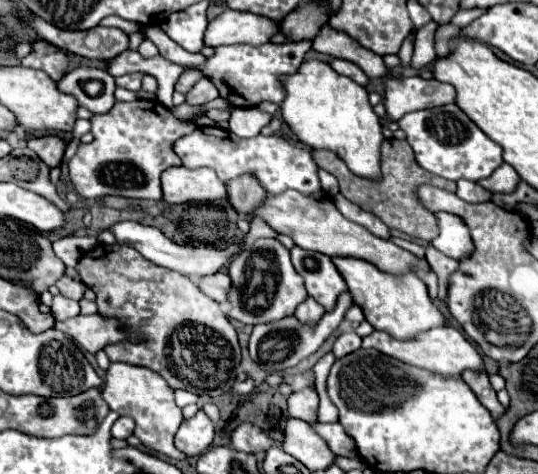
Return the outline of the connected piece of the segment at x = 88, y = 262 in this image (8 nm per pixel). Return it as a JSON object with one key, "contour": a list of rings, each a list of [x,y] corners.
{"contour":[[[104,245],[82,253],[76,271],[84,285],[96,293],[100,315],[114,317],[126,329],[140,333],[142,343],[116,343],[106,349],[110,361],[150,367],[162,375],[170,389],[184,389],[196,395],[220,397],[236,381],[236,367],[242,361],[238,335],[222,307],[206,297],[192,279],[144,259],[128,245]]]}

